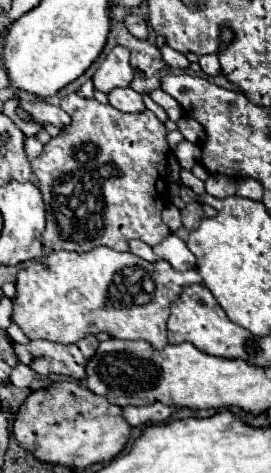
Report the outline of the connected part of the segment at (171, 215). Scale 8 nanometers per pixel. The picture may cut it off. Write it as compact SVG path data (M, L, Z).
M167 204L163 208L163 212L161 212L161 218L171 228L171 232L175 232L175 230L181 228L181 212L179 212L179 208L175 204Z

